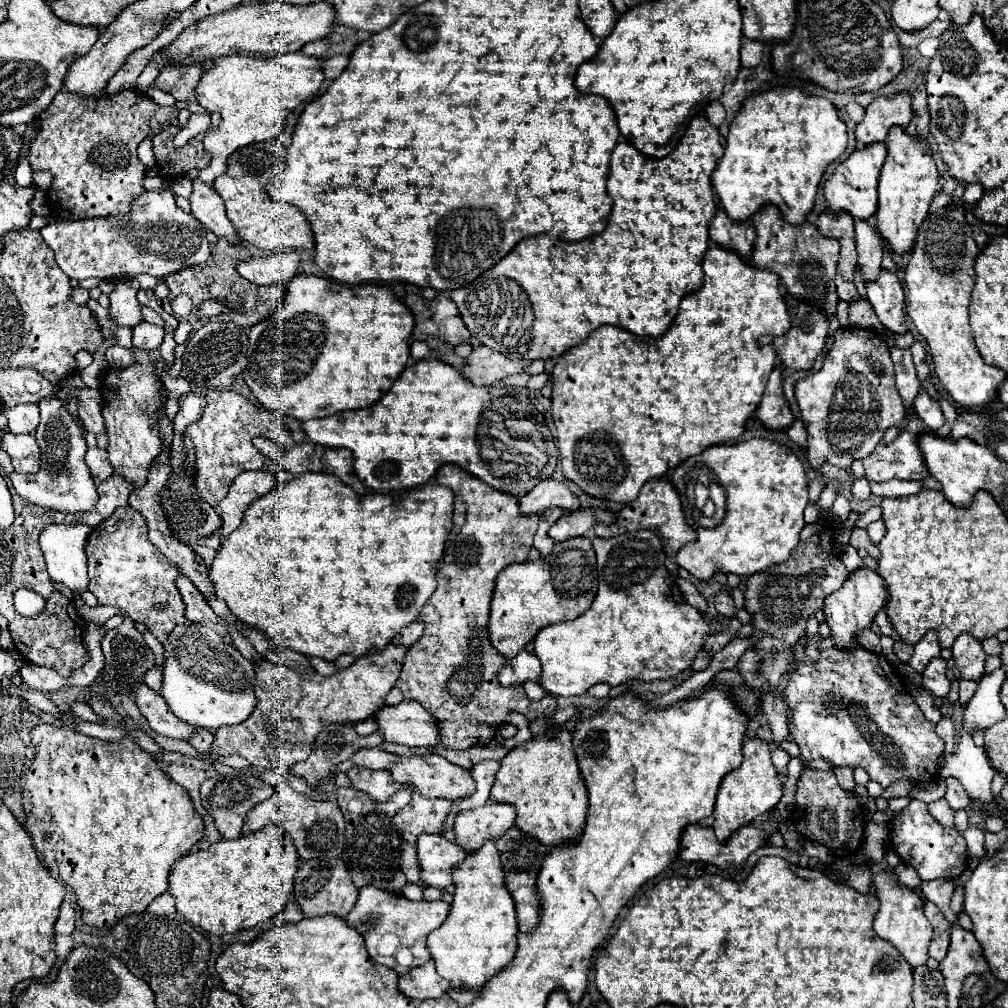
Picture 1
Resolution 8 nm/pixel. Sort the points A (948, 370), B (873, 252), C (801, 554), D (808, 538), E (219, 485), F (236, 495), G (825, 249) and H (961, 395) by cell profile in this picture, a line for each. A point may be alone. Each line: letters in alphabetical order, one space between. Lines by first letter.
A H
B
C D
E
F
G

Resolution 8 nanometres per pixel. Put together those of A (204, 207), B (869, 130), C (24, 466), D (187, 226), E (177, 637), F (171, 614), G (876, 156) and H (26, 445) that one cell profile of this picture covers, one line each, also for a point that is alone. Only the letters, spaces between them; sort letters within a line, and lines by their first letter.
A
B
C H
D
E
F
G

